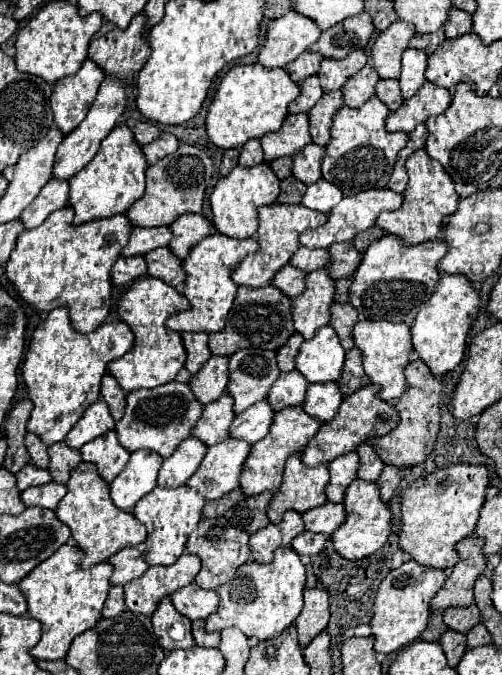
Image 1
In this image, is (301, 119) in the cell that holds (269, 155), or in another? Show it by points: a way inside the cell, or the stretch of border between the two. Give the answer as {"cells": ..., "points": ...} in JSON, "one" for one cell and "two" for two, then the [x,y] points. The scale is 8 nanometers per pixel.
{"cells":"one","points":[[273,146]]}

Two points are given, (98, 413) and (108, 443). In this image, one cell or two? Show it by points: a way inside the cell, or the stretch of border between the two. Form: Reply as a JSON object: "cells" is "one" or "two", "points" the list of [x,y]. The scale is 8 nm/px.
{"cells":"two","points":[[80,450],[86,443],[115,428]]}

